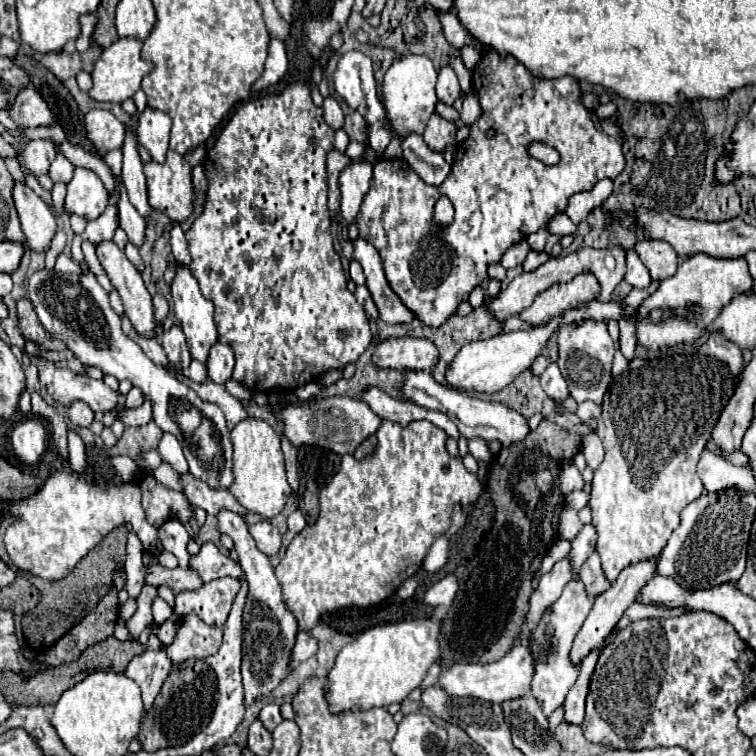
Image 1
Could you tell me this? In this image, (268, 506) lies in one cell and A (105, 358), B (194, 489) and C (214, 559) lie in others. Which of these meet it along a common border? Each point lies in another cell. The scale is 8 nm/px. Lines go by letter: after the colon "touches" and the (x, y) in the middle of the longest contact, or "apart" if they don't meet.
A: touches (232, 459)
B: touches (237, 500)
C: apart

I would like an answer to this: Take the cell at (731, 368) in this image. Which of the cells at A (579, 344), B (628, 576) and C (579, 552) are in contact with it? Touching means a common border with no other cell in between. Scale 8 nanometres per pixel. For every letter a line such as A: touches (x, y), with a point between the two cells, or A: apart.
A: touches (606, 391)
B: touches (632, 565)
C: touches (596, 534)

